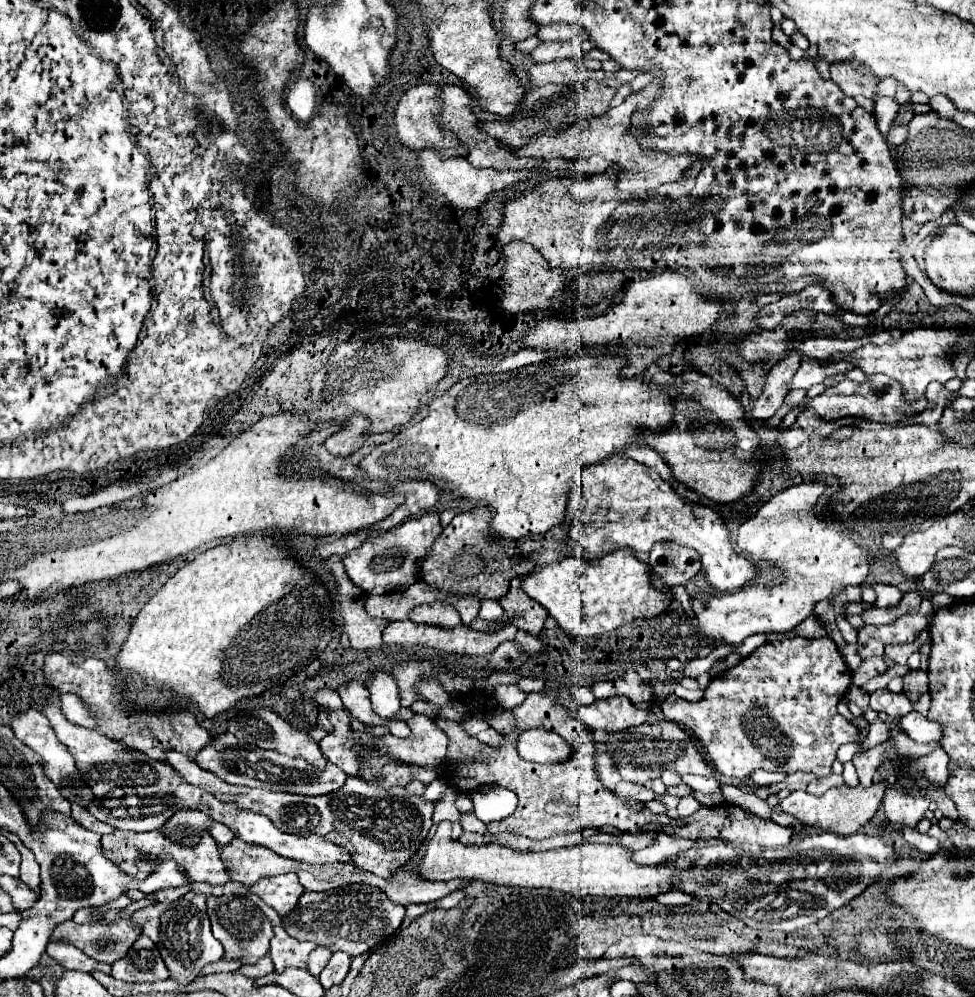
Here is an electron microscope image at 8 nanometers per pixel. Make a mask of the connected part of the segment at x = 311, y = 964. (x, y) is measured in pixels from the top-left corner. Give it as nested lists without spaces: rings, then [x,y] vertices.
[[[317,947],[317,949],[313,949],[313,951],[309,953],[307,971],[309,971],[311,975],[319,977],[319,973],[321,973],[321,969],[325,967],[325,963],[327,963],[327,959],[329,959],[329,957],[331,957],[329,949],[325,949],[325,947]]]

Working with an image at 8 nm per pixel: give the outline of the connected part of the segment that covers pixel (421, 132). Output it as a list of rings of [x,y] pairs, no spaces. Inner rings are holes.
[[[417,85],[411,87],[407,93],[403,93],[403,97],[399,99],[397,107],[395,107],[395,131],[397,131],[397,139],[403,147],[407,149],[433,149],[441,155],[441,159],[449,159],[449,157],[461,157],[465,155],[465,147],[461,147],[457,143],[457,139],[453,139],[453,135],[441,131],[433,119],[433,109],[431,109],[431,101],[433,101],[433,87],[437,85]]]

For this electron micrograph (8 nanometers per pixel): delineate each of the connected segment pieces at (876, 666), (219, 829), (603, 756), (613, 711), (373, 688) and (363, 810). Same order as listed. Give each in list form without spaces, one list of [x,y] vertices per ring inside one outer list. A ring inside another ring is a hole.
[[[869,657],[851,675],[855,677],[853,683],[859,685],[859,687],[863,687],[869,679],[873,679],[877,675],[883,675],[885,671],[887,671],[887,663],[881,657]]]
[[[215,823],[215,825],[213,825],[213,831],[211,831],[211,837],[213,837],[217,843],[227,845],[227,843],[231,843],[231,839],[235,837],[235,833],[233,833],[229,827],[225,827],[225,825],[221,825],[221,823]]]
[[[599,751],[597,757],[599,757],[599,761],[595,761],[595,771],[597,771],[597,775],[599,775],[599,781],[603,783],[605,789],[613,789],[613,787],[621,781],[619,773],[615,771],[613,759],[611,759],[611,755],[607,755],[607,753],[603,753],[603,751]]]
[[[613,697],[613,699],[597,699],[589,707],[579,707],[577,717],[589,729],[601,729],[601,731],[615,733],[627,727],[637,727],[641,723],[651,723],[655,721],[657,715],[635,709],[633,703],[629,703],[629,699],[625,697]]]
[[[377,671],[371,677],[369,693],[371,693],[371,705],[373,705],[375,713],[379,713],[385,719],[397,719],[401,703],[399,703],[397,683],[391,675]]]
[[[169,751],[167,759],[169,765],[189,783],[203,787],[205,791],[219,795],[219,799],[237,799],[241,807],[249,807],[253,811],[261,811],[269,815],[269,819],[287,833],[295,835],[323,835],[327,841],[345,847],[349,855],[353,855],[353,863],[361,869],[367,869],[375,875],[389,877],[397,867],[405,865],[419,845],[425,841],[429,827],[433,825],[431,815],[435,809],[433,801],[425,801],[423,795],[409,795],[405,787],[391,787],[383,789],[381,785],[367,783],[361,777],[347,777],[345,785],[333,793],[307,797],[307,795],[293,795],[293,793],[275,793],[267,789],[249,789],[241,785],[231,785],[219,779],[215,773],[197,767],[189,757]],[[395,829],[401,831],[401,837],[391,833]]]

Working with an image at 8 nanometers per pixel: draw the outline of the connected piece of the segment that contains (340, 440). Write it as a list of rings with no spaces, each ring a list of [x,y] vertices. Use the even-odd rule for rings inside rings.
[[[359,417],[355,425],[351,425],[351,429],[343,429],[341,433],[331,435],[325,441],[327,451],[333,457],[349,457],[351,453],[359,451],[361,445],[365,443],[365,429],[367,429],[369,421],[365,421],[365,417]]]

